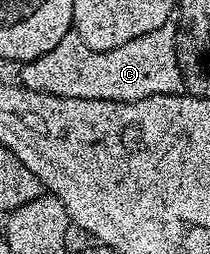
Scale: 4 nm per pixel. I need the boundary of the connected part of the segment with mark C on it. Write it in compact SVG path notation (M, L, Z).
M171 22L157 26L157 30L149 30L149 34L141 34L141 38L133 38L133 42L125 42L125 46L117 46L104 52L85 46L83 39L72 30L65 34L65 38L61 38L61 42L57 42L57 46L53 46L53 50L41 54L36 60L26 61L20 68L23 69L20 70L17 80L24 88L65 98L133 102L150 96L173 96L184 91L175 53L175 25Z

